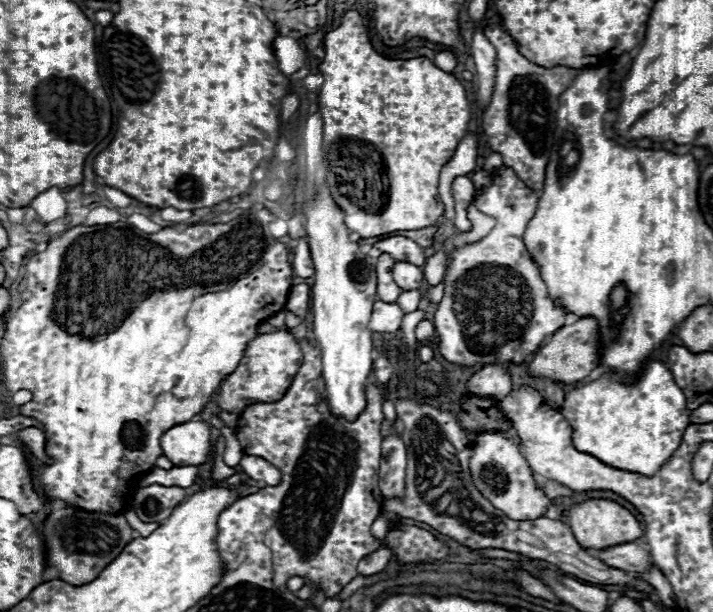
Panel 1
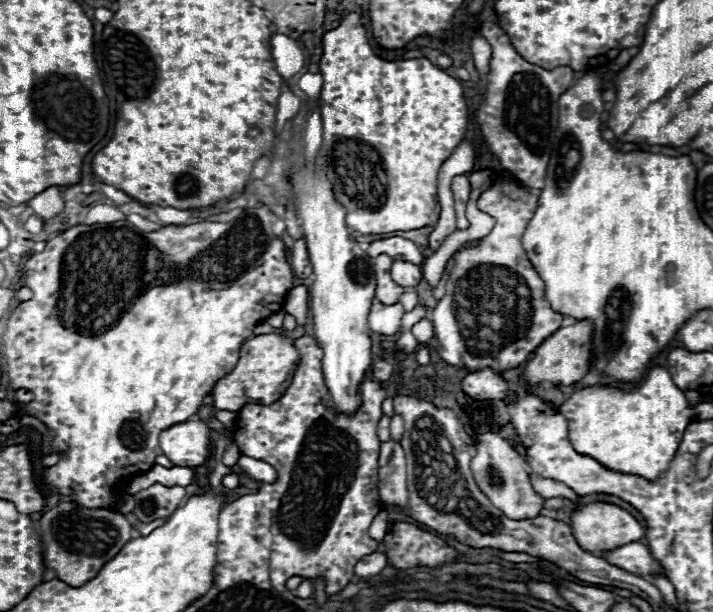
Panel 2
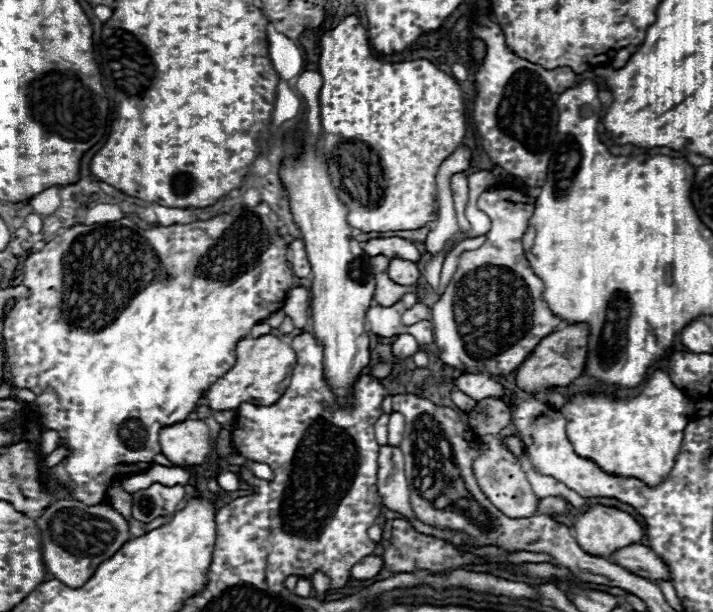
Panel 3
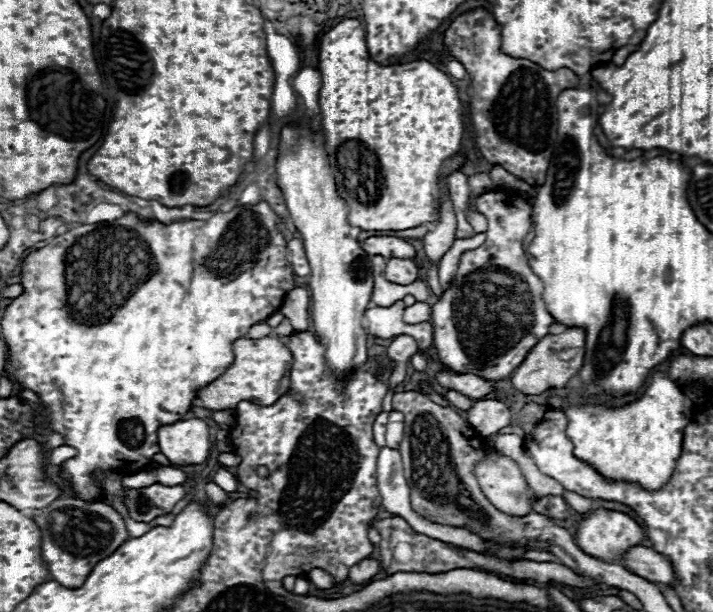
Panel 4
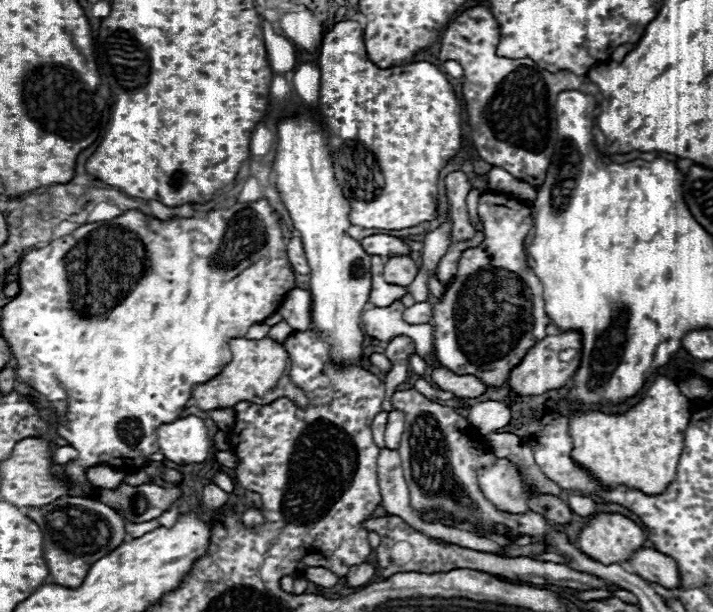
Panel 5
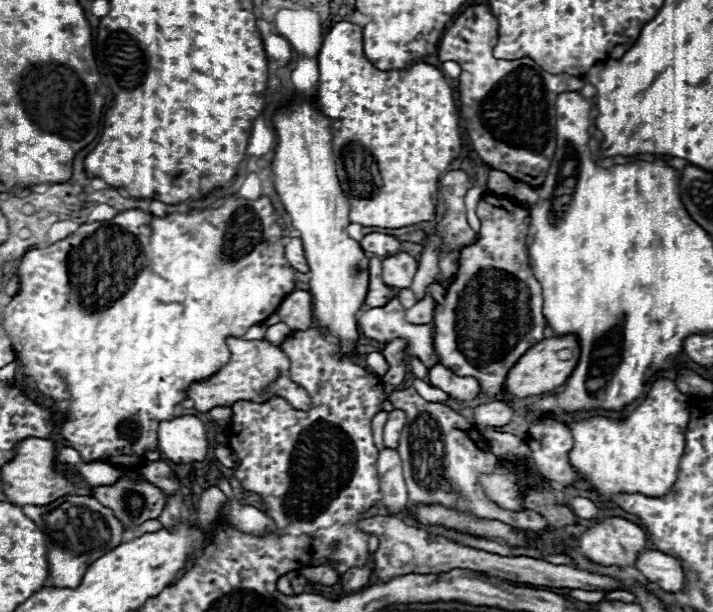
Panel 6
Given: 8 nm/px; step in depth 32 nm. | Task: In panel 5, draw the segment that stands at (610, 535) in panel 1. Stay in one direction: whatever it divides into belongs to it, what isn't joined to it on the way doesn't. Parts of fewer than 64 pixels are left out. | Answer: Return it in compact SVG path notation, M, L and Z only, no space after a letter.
M596 514L588 520L588 524L578 536L580 552L588 552L592 560L604 560L604 564L628 562L636 550L644 548L644 542L646 542L644 530L622 514Z

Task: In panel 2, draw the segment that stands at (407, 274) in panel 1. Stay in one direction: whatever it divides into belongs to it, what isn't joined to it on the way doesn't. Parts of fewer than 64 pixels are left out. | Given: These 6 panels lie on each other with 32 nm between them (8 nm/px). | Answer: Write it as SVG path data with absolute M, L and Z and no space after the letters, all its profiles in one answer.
M394 260L392 262L392 268L390 268L390 276L400 286L416 288L420 284L420 280L422 280L422 270L420 270L420 266L416 266L412 262Z

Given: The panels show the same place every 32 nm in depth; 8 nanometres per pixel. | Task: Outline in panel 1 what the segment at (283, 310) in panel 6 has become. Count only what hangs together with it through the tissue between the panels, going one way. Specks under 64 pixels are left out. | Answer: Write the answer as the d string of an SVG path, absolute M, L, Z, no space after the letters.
M298 284L290 288L290 296L286 300L286 310L290 310L292 314L304 318L308 312L308 304L310 304L310 286L308 284Z

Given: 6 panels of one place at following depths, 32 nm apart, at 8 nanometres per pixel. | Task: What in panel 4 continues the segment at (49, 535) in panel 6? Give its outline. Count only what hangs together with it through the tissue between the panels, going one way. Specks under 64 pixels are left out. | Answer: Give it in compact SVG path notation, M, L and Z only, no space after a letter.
M62 496L46 508L36 510L32 520L42 530L42 556L50 576L68 588L82 586L94 564L110 556L128 538L124 518L104 502L86 502Z

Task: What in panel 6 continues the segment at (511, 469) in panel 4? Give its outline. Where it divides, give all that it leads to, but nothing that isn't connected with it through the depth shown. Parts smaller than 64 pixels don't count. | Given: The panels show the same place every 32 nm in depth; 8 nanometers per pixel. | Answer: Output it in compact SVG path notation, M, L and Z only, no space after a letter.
M496 464L494 474L490 476L480 476L480 482L488 494L488 498L492 498L498 506L506 508L506 510L514 510L520 512L522 508L522 496L516 484L516 476L510 474L506 468L502 468L502 464Z

